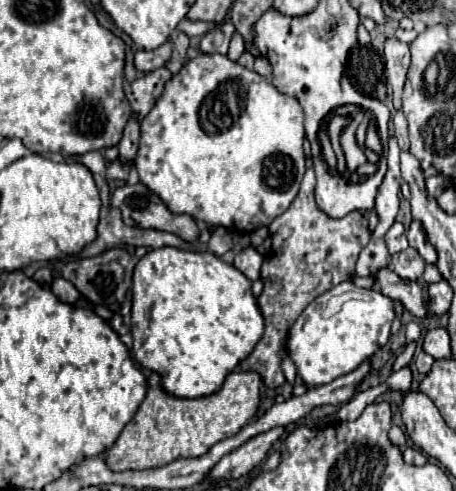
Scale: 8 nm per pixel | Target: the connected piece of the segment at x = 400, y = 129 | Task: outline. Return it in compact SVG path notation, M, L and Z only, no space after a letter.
M397 111L393 115L393 125L395 125L395 137L399 141L401 151L409 151L409 131L407 131L407 119L403 111Z

